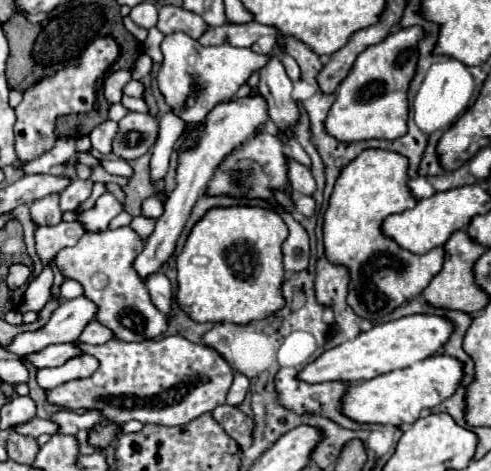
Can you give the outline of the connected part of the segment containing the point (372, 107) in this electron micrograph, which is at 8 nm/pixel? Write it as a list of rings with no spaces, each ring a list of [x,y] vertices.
[[[419,26],[403,28],[393,34],[389,34],[383,42],[369,46],[365,52],[361,52],[351,66],[349,74],[337,88],[337,100],[333,102],[327,120],[325,130],[339,142],[357,142],[357,140],[371,140],[371,138],[385,138],[395,140],[407,132],[407,88],[417,68],[417,42],[423,38],[423,30]]]

